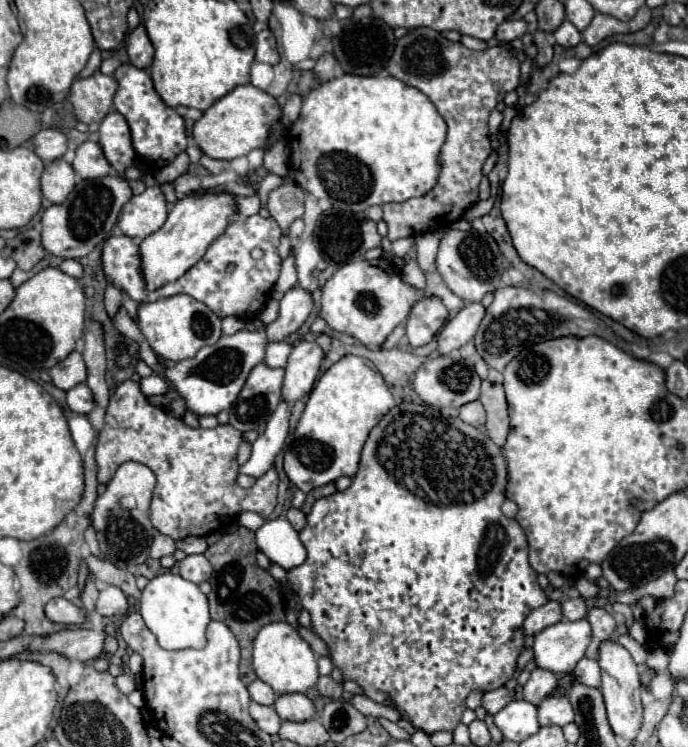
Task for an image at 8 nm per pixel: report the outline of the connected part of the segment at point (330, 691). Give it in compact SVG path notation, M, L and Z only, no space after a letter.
M319 676L319 682L317 682L317 690L321 696L325 698L341 698L343 694L343 684L341 682L335 682L331 676Z

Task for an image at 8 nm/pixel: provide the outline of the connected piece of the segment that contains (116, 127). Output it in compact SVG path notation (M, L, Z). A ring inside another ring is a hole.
M111 112L99 126L99 144L109 164L123 174L127 166L133 166L137 154L131 142L131 130L127 120L119 112Z

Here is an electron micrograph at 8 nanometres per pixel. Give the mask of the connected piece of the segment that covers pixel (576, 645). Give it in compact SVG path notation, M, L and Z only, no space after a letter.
M587 618L575 622L561 620L535 634L533 652L537 666L555 674L569 674L585 656L589 642L591 624Z

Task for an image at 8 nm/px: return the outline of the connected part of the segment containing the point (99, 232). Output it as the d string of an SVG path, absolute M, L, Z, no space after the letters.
M103 176L97 180L79 182L63 204L49 206L43 212L41 216L43 248L49 254L61 258L87 256L99 242L103 242L111 234L113 226L117 224L117 216L127 200L129 200L129 184L121 176Z

